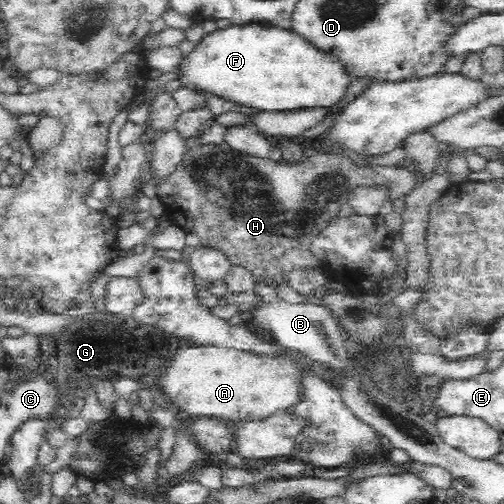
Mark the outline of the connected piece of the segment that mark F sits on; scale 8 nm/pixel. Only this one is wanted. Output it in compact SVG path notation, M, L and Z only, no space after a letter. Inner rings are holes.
M246 24L245 26L230 26L226 29L217 29L216 31L206 34L195 48L183 58L180 62L180 74L178 80L182 82L182 87L189 89L198 89L199 91L212 93L221 96L234 104L252 108L252 110L268 111L268 112L290 112L290 110L304 110L306 108L328 108L332 104L338 103L348 91L352 77L345 71L344 65L332 58L328 53L322 54L310 41L307 41L303 36L300 36L296 31L282 30L278 27L262 24Z

